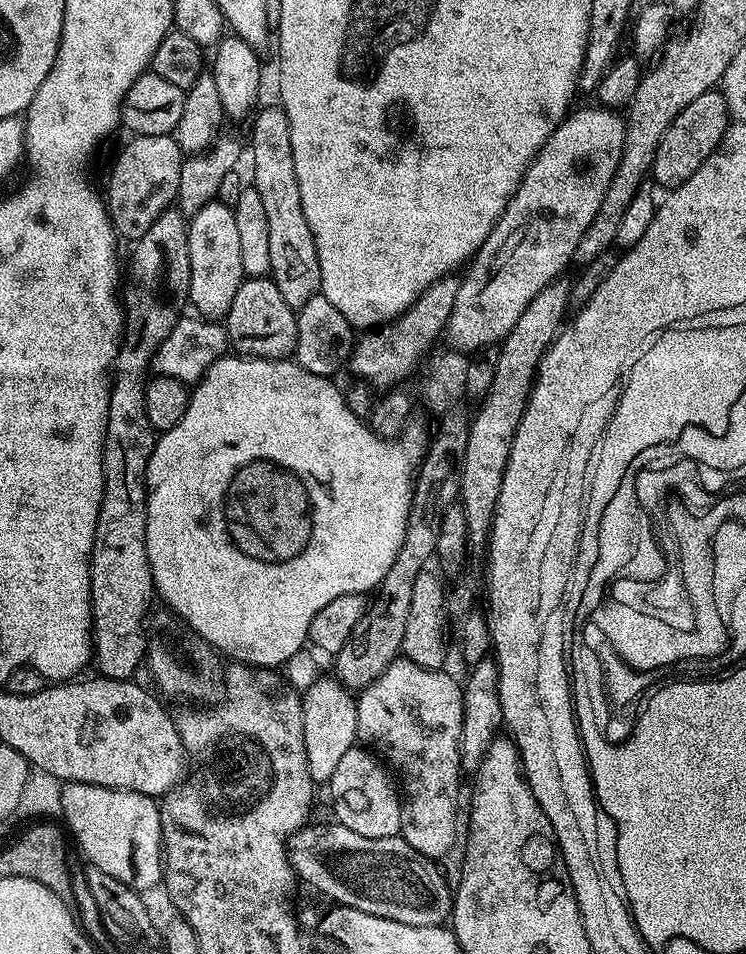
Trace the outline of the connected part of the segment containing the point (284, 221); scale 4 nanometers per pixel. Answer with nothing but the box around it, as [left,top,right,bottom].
[251,107,320,310]

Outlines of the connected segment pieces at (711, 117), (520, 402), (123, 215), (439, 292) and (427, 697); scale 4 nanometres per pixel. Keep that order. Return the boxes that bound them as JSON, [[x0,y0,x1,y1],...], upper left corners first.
[[651,90,730,190],[458,278,569,561],[106,135,186,242],[350,275,460,390],[356,658,463,861]]

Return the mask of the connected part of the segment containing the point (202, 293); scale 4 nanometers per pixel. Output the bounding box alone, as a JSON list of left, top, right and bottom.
[187,202,246,321]

